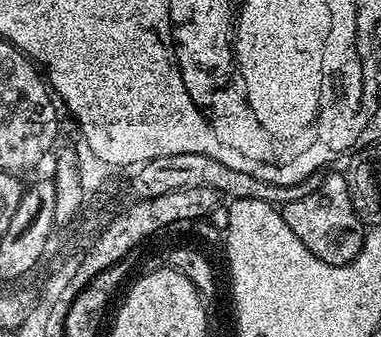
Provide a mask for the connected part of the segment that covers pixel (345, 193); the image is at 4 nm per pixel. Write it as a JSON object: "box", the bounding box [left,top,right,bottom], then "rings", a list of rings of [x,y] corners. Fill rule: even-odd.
{"box":[281,174,365,266],"rings":[[[323,174],[323,183],[317,192],[309,192],[301,200],[293,200],[281,207],[285,224],[293,228],[293,236],[313,252],[325,264],[347,266],[363,251],[365,227],[353,208],[351,193],[347,187],[349,178],[344,174]]]}

